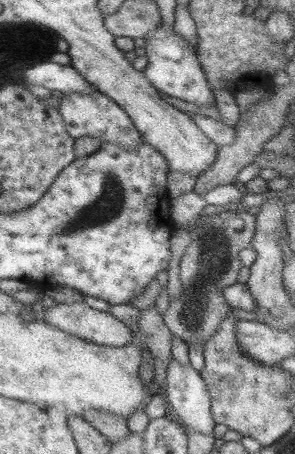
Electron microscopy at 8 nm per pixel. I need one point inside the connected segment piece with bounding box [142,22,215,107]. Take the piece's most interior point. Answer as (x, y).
(172, 67)

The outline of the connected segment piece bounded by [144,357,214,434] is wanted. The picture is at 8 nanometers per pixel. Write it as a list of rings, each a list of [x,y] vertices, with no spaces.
[[[171,357],[169,364],[166,366],[165,381],[166,399],[163,400],[159,394],[152,395],[151,401],[144,406],[146,416],[149,418],[151,416],[161,416],[165,408],[171,408],[177,414],[177,418],[181,418],[183,424],[187,424],[192,432],[213,434],[214,422],[210,413],[211,398],[199,372],[191,366],[177,364],[175,358]]]

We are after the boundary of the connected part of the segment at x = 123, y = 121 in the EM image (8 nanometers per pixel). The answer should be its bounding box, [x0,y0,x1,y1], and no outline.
[57,91,142,150]

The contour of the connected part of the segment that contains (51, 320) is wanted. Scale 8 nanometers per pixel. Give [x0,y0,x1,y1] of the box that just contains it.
[43,301,132,348]

